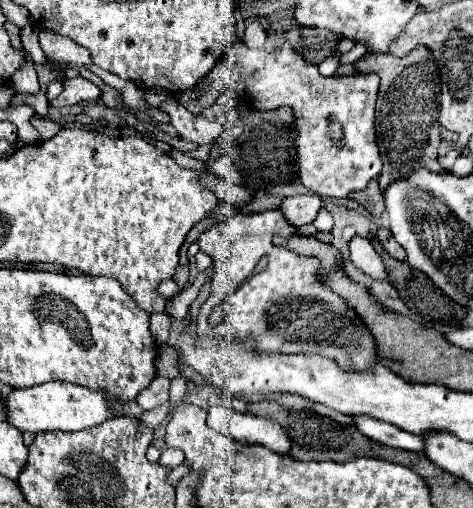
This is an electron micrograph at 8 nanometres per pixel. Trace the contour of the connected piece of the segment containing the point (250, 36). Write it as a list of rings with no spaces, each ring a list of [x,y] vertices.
[[[253,22],[253,24],[249,24],[247,30],[245,30],[243,44],[245,44],[247,48],[261,48],[263,42],[265,42],[265,38],[267,38],[267,34],[265,34],[263,26],[261,26],[259,22]]]

